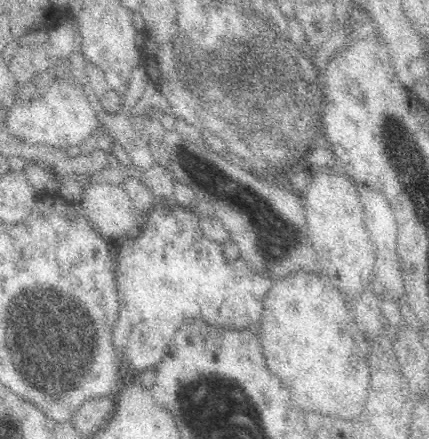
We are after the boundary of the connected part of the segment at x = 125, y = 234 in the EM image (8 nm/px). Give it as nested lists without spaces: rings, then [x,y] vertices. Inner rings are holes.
[[[100,178],[86,188],[78,206],[83,212],[86,212],[94,232],[100,234],[110,244],[120,244],[126,240],[135,239],[140,233],[136,228],[136,222],[138,222],[138,215],[141,213],[132,208],[132,200],[122,185],[112,185]]]

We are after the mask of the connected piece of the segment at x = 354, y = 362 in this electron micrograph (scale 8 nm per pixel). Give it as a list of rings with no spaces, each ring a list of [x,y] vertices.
[[[304,270],[282,278],[278,282],[278,292],[276,292],[277,281],[273,282],[274,286],[268,290],[268,296],[264,296],[262,314],[255,326],[260,334],[260,346],[270,374],[274,374],[286,386],[290,398],[300,408],[314,410],[320,414],[336,414],[338,418],[344,420],[356,418],[358,416],[356,412],[362,412],[364,408],[368,390],[368,362],[366,362],[368,344],[364,336],[358,332],[352,316],[340,304],[338,290]]]

